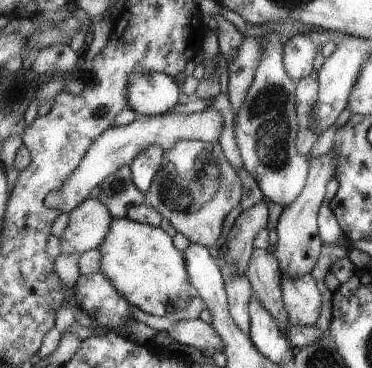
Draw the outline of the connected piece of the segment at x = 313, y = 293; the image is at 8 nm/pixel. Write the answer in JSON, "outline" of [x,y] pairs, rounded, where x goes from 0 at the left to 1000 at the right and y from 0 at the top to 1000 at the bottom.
{"outline":[[[836,745],[801,755],[758,750],[758,821],[772,870],[801,886],[847,886],[863,851],[866,802]]]}

